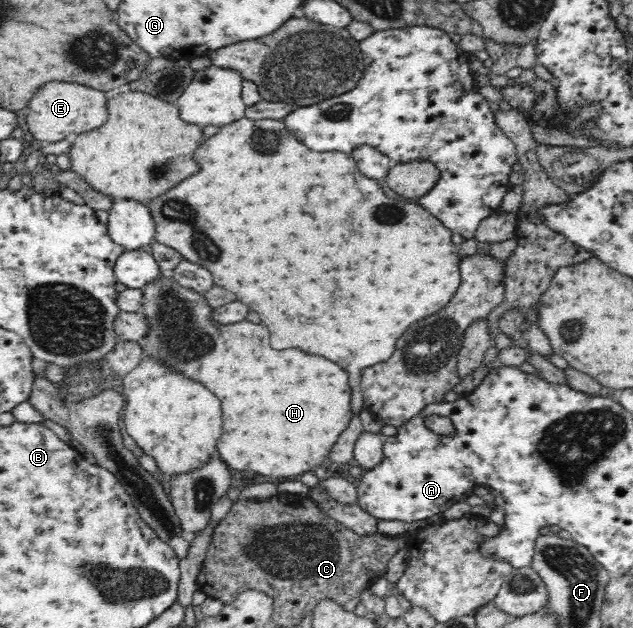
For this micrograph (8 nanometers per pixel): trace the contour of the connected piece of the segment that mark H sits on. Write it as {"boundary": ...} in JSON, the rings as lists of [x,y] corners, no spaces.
{"boundary":[[[168,273],[147,283],[143,292],[143,314],[147,318],[147,338],[143,356],[153,356],[175,372],[203,383],[223,403],[223,437],[217,443],[221,459],[231,469],[249,469],[267,477],[293,477],[321,465],[339,435],[351,421],[351,387],[347,371],[323,357],[307,355],[299,349],[275,351],[269,345],[265,325],[241,321],[235,325],[215,325],[210,319],[213,307],[201,293],[180,287]]]}

